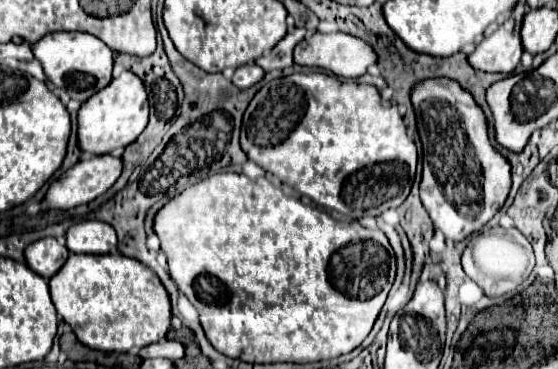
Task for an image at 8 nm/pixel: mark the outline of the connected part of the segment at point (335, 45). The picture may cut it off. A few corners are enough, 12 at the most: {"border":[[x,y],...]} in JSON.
{"border":[[314,33],[294,47],[294,63],[354,79],[374,51],[344,33]]}

